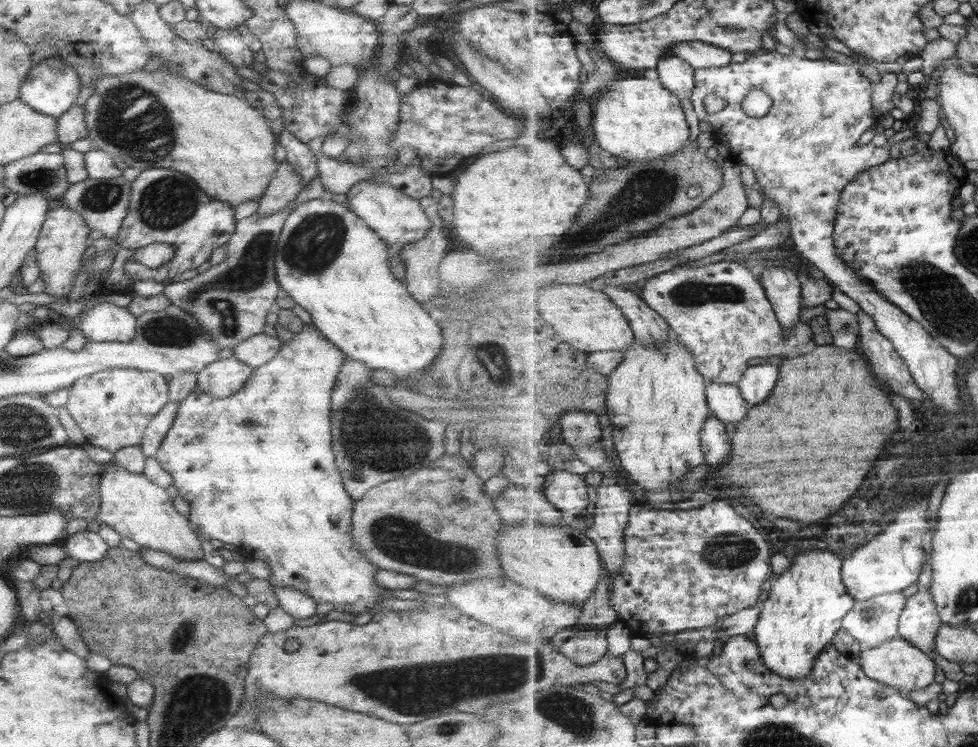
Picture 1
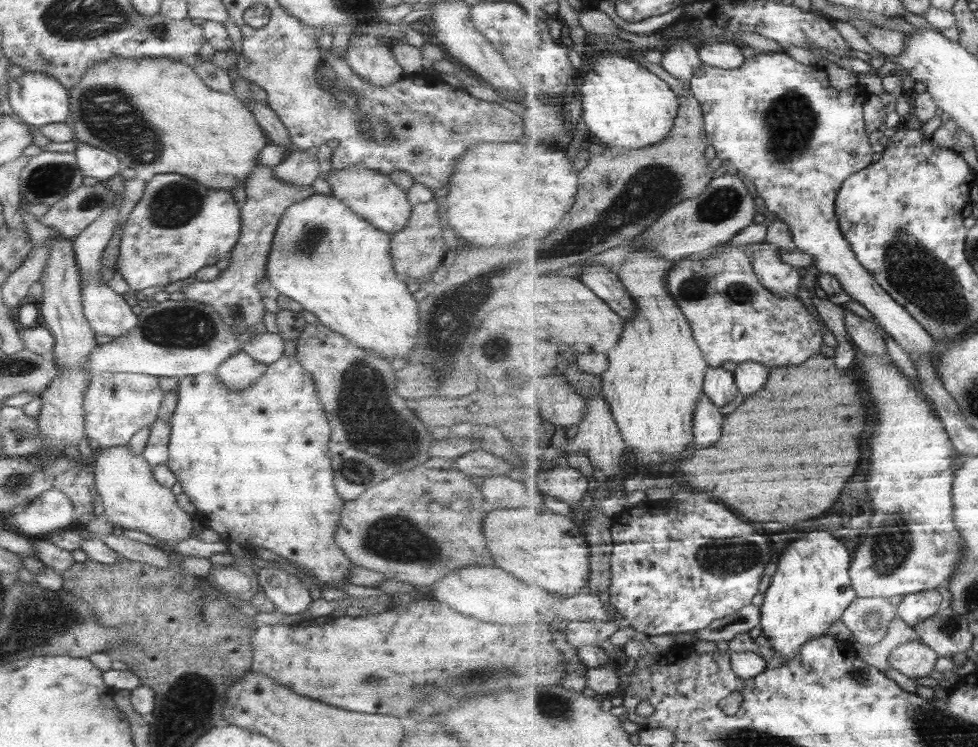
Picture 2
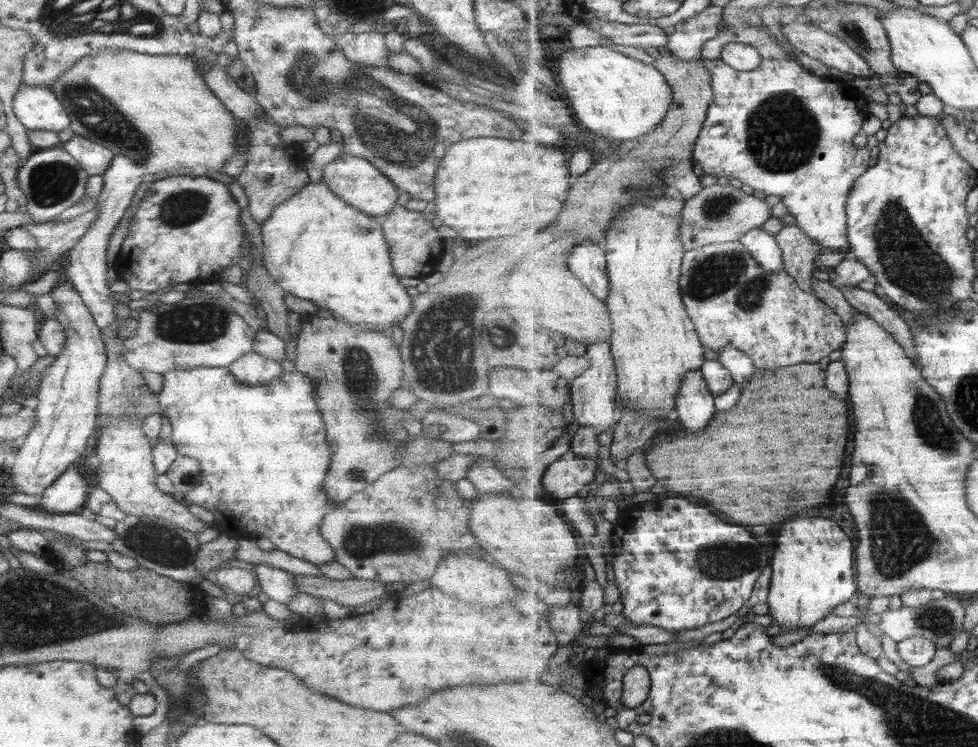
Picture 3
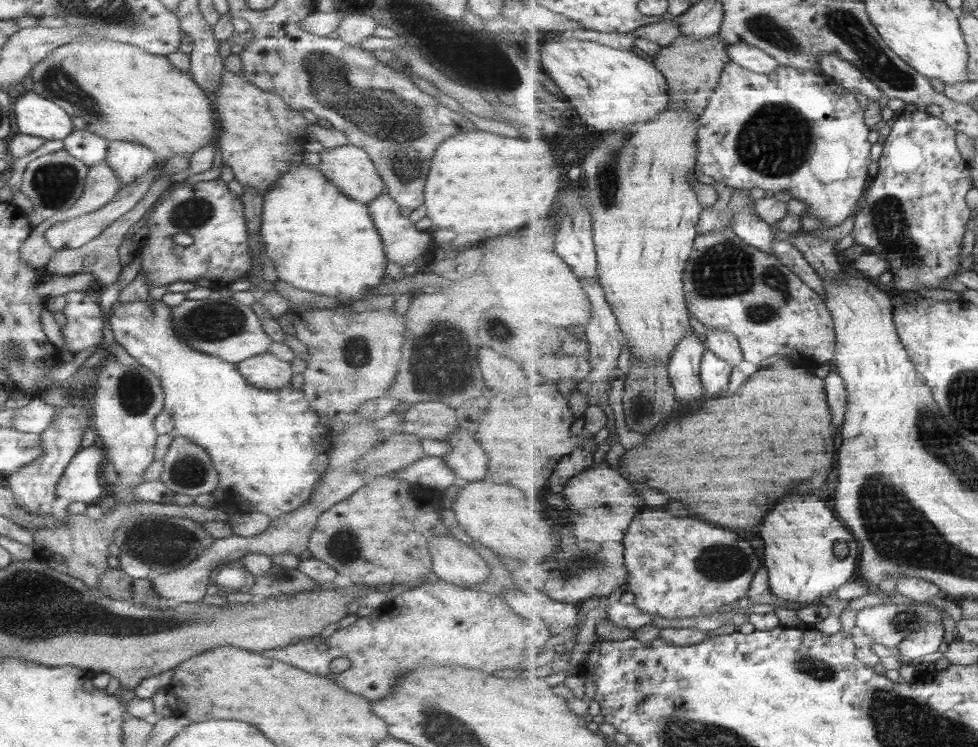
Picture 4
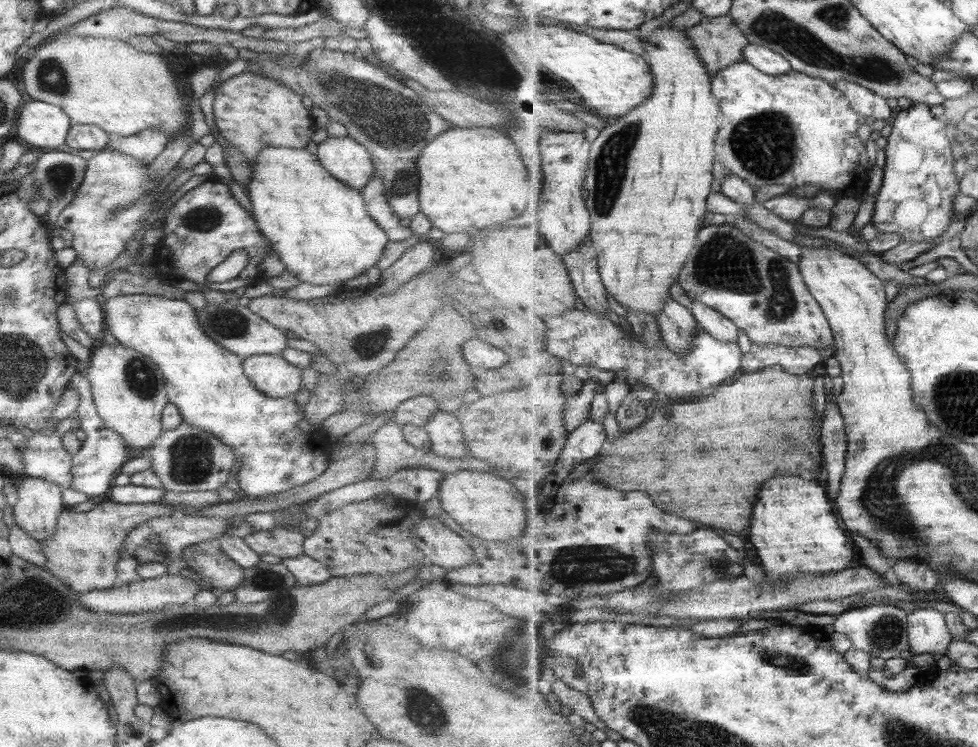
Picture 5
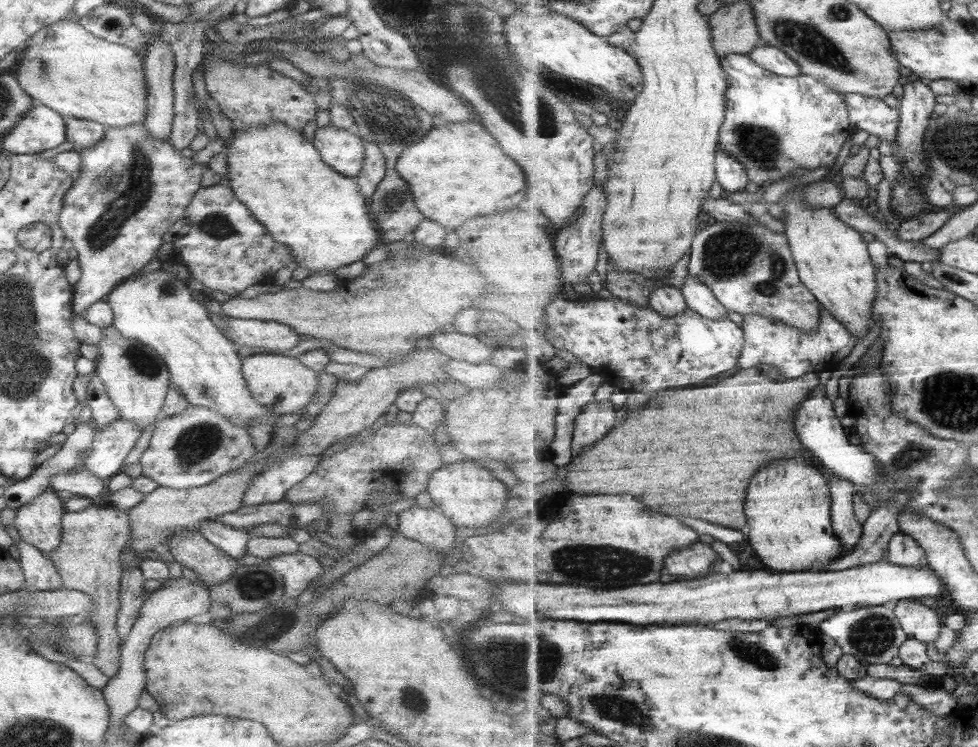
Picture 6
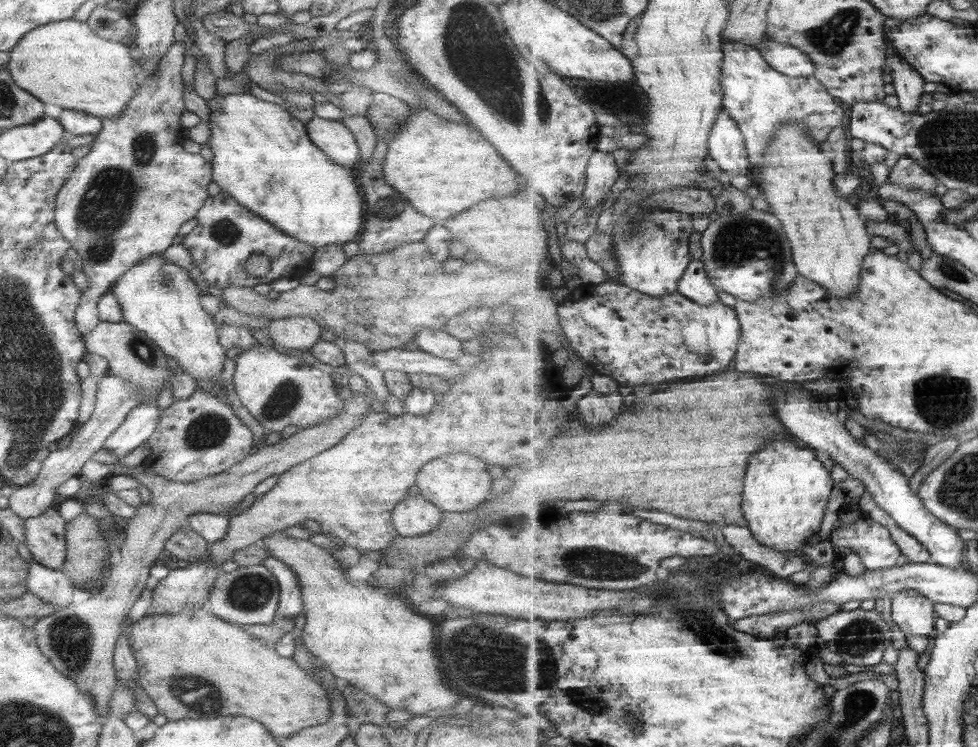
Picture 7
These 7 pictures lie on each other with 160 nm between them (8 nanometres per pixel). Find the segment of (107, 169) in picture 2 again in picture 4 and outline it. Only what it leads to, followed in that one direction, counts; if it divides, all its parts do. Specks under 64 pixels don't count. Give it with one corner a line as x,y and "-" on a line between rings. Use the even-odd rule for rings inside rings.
73,130
63,140
63,150
85,166
95,166
104,161
107,142
86,130

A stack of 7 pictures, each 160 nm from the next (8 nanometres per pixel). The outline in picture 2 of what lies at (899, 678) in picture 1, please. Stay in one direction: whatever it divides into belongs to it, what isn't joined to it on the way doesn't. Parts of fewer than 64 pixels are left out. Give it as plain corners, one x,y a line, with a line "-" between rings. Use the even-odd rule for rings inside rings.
909,641
891,650
888,658
890,668
904,674
910,679
929,677
936,670
940,655
930,646
919,641

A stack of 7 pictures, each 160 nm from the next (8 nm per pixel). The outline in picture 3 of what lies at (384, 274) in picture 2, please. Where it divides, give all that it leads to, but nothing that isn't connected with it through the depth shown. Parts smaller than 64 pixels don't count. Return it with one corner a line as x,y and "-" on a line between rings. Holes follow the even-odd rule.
308,181
299,192
290,196
287,200
284,200
281,204
278,204
271,211
269,218
261,224
260,234
263,244
261,254
262,265
269,275
268,279
274,282
284,293
291,294
291,296
295,296
295,298
299,298
299,300
309,300
309,302
313,302
317,310
321,308
321,310
331,312
331,317
335,320
342,320
347,324
356,324
356,326
360,326
360,328
364,328
364,330
374,330
375,332
391,332
391,326
393,326
395,322
401,322
403,318
409,314
411,310
411,297
407,295
405,287
399,282
399,277
393,274
381,225
373,217
367,214
361,214
361,211
355,210
352,206
345,204
345,202
337,198
337,195
333,194
325,184

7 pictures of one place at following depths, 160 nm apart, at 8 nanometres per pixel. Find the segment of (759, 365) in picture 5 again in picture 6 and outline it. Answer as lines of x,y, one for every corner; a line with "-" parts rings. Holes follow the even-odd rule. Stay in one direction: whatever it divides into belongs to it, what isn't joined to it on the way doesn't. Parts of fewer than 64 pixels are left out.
822,306
820,328
814,332
801,332
776,318
767,318
760,314
748,314
742,321
745,333
745,346
740,356
740,369
749,369
757,365
773,365
789,378
801,378
809,373
834,370
843,358
847,358
857,339
849,329
839,322

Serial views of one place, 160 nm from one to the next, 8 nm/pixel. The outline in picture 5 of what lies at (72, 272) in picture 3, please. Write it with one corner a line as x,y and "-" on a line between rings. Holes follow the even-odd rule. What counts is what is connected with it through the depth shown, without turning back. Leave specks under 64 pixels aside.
146,128
131,136
119,137
108,135
107,144
104,150
114,150
121,154
126,154
141,164
149,164
168,143
162,130
156,128

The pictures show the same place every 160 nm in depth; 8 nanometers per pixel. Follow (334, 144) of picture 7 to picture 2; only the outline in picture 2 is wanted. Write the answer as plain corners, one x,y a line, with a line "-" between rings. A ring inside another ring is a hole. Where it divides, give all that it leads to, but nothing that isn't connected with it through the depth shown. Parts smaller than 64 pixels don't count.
348,166
341,170
332,169
325,181
331,188
330,194
333,198
340,200
353,211
353,214
365,219
371,226
385,234
399,232
408,221
412,206
407,202
406,192
393,184
386,175
364,166

